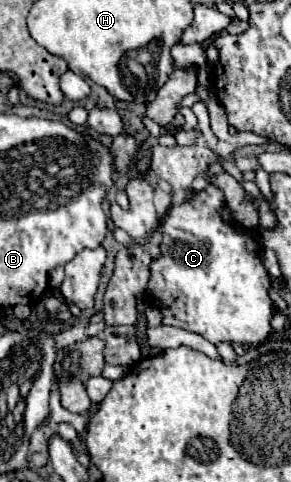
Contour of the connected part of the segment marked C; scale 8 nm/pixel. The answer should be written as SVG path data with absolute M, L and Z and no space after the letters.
M207 186L193 200L173 204L167 218L161 224L161 256L151 264L149 294L153 304L163 314L163 324L179 326L189 332L197 332L209 342L235 342L235 344L261 344L271 332L271 318L275 314L267 288L271 286L267 270L261 262L261 248L253 240L251 232L239 232L231 222L223 222L219 208L225 204L223 192L215 186Z

